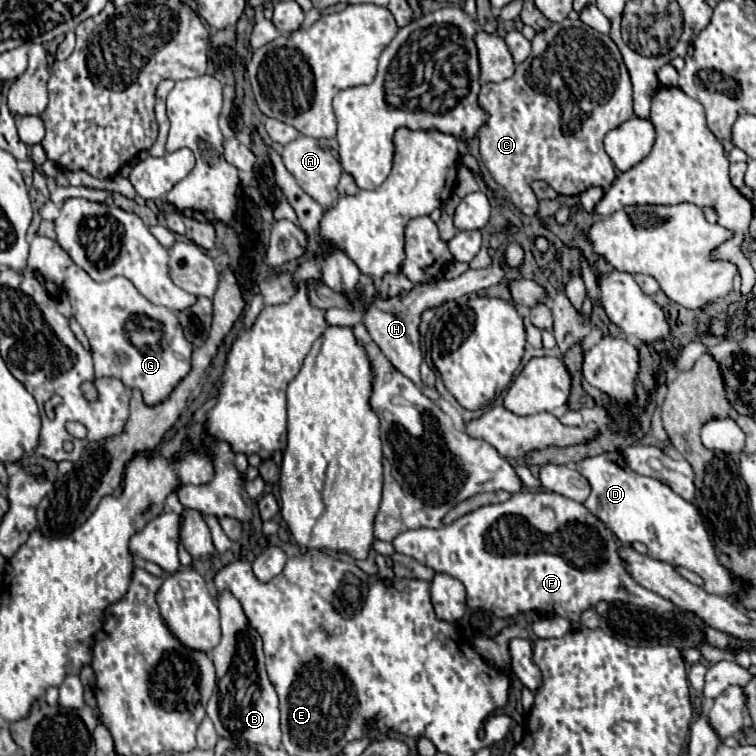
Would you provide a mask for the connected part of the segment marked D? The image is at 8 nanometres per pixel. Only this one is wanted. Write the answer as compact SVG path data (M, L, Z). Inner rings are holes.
M605 452L595 458L585 458L575 464L575 470L591 484L591 494L585 500L585 506L597 518L605 520L609 528L613 528L621 544L631 546L633 542L643 542L651 558L663 560L671 566L683 566L699 574L705 580L705 590L711 594L735 598L741 592L741 582L731 578L727 568L719 566L713 542L707 536L697 508L675 494L669 486L633 472L619 452Z

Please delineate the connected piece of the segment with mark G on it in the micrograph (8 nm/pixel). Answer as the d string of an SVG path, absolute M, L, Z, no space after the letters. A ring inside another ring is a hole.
M35 234L31 240L31 252L29 252L29 262L25 272L35 276L41 284L45 280L51 280L59 290L63 290L63 294L69 296L73 318L81 324L93 348L93 362L95 362L97 376L115 376L127 388L139 388L147 404L159 404L177 386L177 380L181 380L181 376L189 372L189 356L193 346L185 340L175 312L165 306L151 304L147 298L143 298L137 292L137 288L127 278L115 276L107 282L95 282L83 268L77 268L77 264L73 264L69 254L55 240L39 234Z

